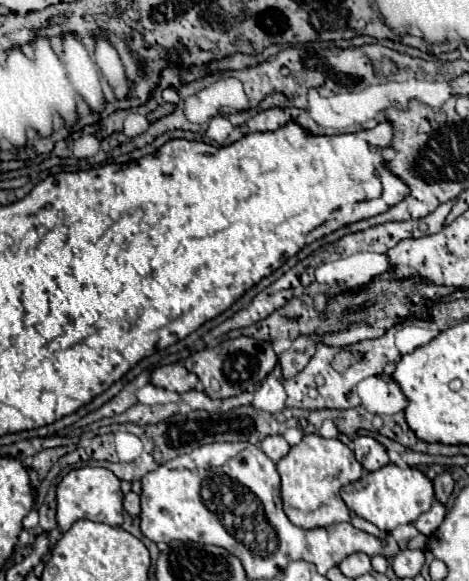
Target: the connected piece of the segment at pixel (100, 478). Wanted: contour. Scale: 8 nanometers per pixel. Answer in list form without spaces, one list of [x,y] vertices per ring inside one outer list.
[[[81,467],[69,471],[57,485],[57,523],[61,531],[67,531],[79,519],[91,519],[107,525],[123,523],[123,491],[113,471],[103,467]]]

